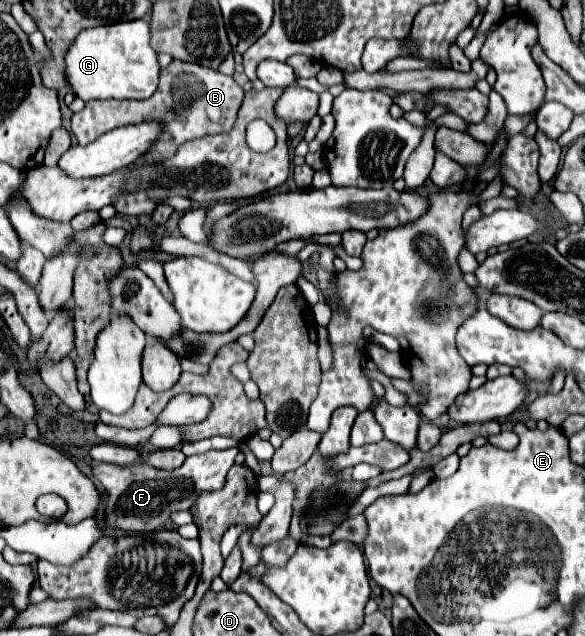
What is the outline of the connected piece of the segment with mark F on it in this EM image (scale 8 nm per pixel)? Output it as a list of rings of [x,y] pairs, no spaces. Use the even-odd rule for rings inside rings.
[[[229,448],[229,450],[211,450],[199,456],[189,456],[181,468],[171,472],[147,466],[143,462],[131,466],[115,466],[103,462],[97,464],[93,468],[93,474],[109,494],[109,500],[105,504],[107,528],[121,530],[121,532],[139,532],[139,534],[163,530],[171,512],[189,510],[195,498],[203,490],[223,488],[225,476],[229,468],[235,464],[237,454],[239,448]]]

